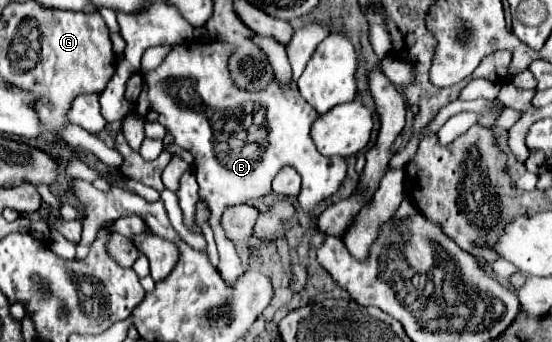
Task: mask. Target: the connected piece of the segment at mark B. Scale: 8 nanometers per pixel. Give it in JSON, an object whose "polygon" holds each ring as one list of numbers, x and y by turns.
{"polygon":[[310,24,298,30,286,44,292,78,286,88,274,78,264,90,252,92,236,86,232,80,228,60,234,46,228,42,194,42,172,46,164,62,144,74,144,86,136,110,146,120,164,124,184,150,194,156,194,172,198,180,200,202,208,208,208,224,220,252,218,272,230,286,238,282,246,268,236,254,234,244,224,236,220,218,226,206,240,206,272,192,272,180,280,168,292,166,302,180,298,201,310,210,320,200,332,196,346,176,344,158,324,156,316,150,310,138,310,126,318,112,300,96,296,80,306,68,314,48,328,36,326,26]]}

